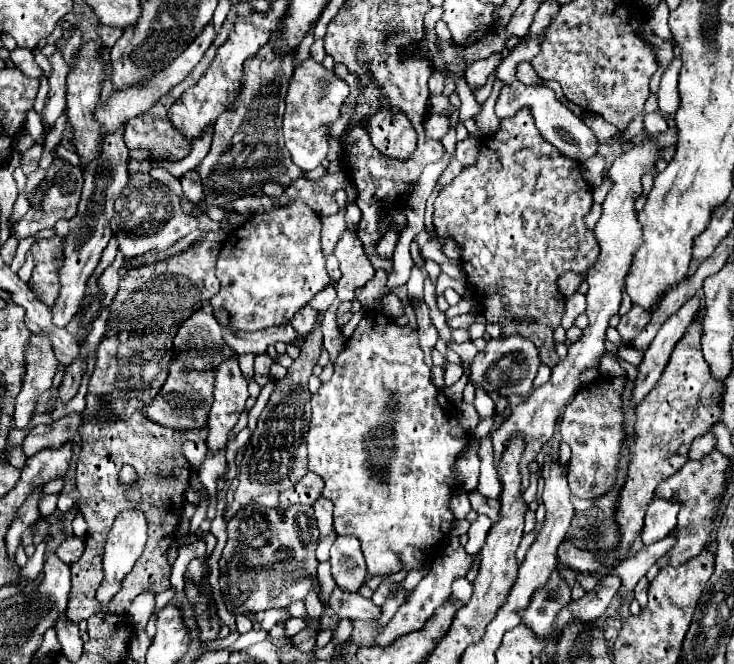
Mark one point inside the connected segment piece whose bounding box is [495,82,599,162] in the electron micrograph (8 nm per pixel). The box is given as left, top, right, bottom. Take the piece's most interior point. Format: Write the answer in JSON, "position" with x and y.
{"position":[556,123]}

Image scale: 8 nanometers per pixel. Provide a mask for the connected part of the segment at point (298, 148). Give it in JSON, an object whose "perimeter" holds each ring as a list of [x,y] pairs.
{"perimeter":[[[311,58],[295,66],[295,74],[287,90],[287,110],[283,118],[283,134],[287,150],[291,152],[293,162],[301,170],[317,168],[329,150],[329,126],[341,116],[341,108],[349,98],[349,86],[333,70],[327,70],[323,64],[313,62]]]}

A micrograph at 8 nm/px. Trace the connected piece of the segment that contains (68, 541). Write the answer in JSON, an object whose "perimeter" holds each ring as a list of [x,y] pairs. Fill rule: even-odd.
{"perimeter":[[[69,536],[61,542],[61,546],[57,548],[57,556],[69,556],[69,564],[77,560],[77,556],[81,556],[85,550],[83,540],[77,536]]]}

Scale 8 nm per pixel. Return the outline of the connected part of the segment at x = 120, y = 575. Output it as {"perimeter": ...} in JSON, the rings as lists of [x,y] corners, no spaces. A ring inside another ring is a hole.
{"perimeter":[[[125,510],[125,512],[119,512],[119,516],[115,518],[113,526],[111,526],[111,532],[109,532],[109,538],[105,542],[105,554],[103,554],[103,582],[97,590],[97,600],[107,604],[119,590],[121,586],[121,580],[133,570],[133,564],[137,562],[137,558],[141,556],[143,548],[145,548],[145,542],[147,542],[147,520],[145,520],[145,514],[141,510]]]}

